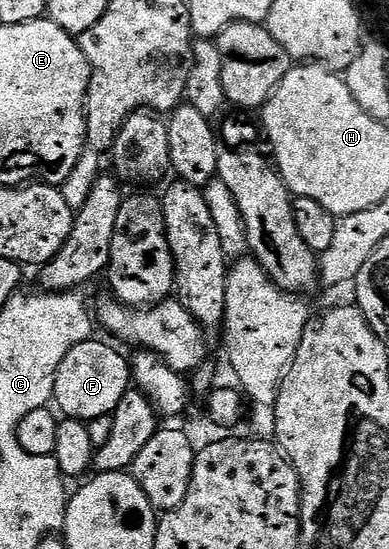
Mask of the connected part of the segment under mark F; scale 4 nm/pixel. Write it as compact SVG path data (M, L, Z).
M90 339L79 343L79 347L71 347L71 351L67 351L67 359L59 363L59 371L55 375L53 401L62 414L65 412L66 418L88 423L100 417L108 417L116 411L119 399L123 399L123 395L131 388L131 365L127 357L119 350L97 340Z

